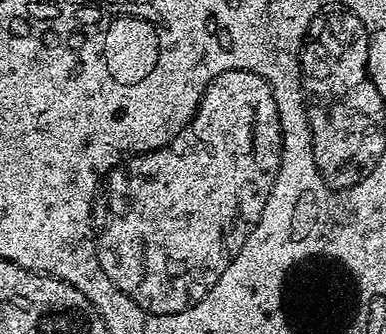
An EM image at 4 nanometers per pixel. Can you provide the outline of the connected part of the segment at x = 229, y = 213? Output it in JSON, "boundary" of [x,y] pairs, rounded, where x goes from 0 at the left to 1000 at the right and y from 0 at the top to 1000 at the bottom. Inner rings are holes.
{"boundary":[[[609,195],[609,207],[567,207],[557,231],[536,231],[536,257],[510,308],[510,332],[490,362],[474,362],[422,434],[391,434],[391,446],[326,446],[298,467],[298,482],[246,530],[246,566],[236,566],[236,602],[225,614],[225,698],[236,698],[236,749],[246,769],[246,796],[267,817],[282,859],[282,877],[306,910],[360,925],[378,949],[474,949],[474,937],[495,937],[495,925],[516,925],[557,865],[567,865],[567,841],[588,829],[588,814],[630,746],[650,725],[661,686],[681,674],[681,638],[702,626],[712,554],[723,554],[723,530],[733,521],[733,482],[744,458],[744,398],[733,386],[733,335],[723,314],[723,287],[712,281],[712,254],[702,231],[671,219],[671,207],[630,207],[630,195]]]}

